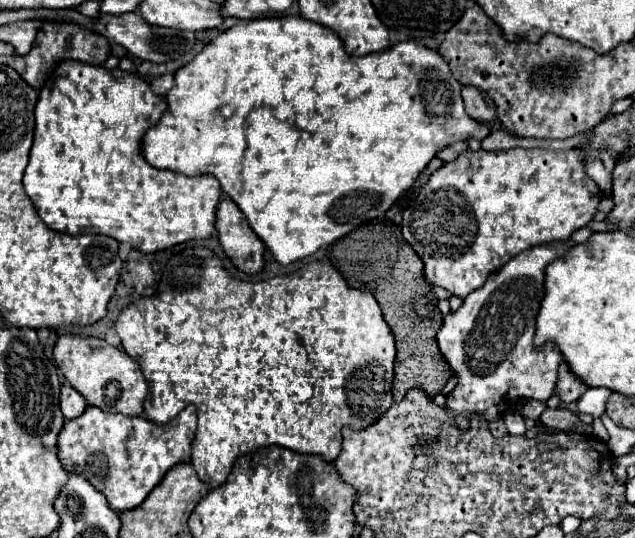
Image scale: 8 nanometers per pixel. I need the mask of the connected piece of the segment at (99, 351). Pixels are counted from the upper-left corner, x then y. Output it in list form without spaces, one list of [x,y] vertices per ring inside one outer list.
[[[62,334],[54,346],[54,360],[56,360],[56,366],[60,368],[60,372],[64,374],[64,378],[86,398],[86,402],[90,406],[98,406],[104,412],[120,412],[126,416],[140,416],[142,414],[144,400],[148,394],[148,384],[146,384],[146,378],[142,374],[140,364],[134,358],[130,358],[122,348],[110,346],[106,340],[94,338],[94,336]]]

